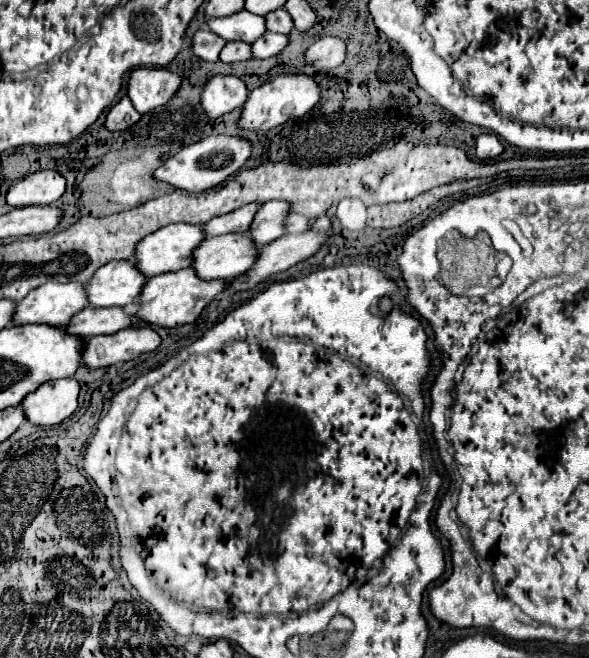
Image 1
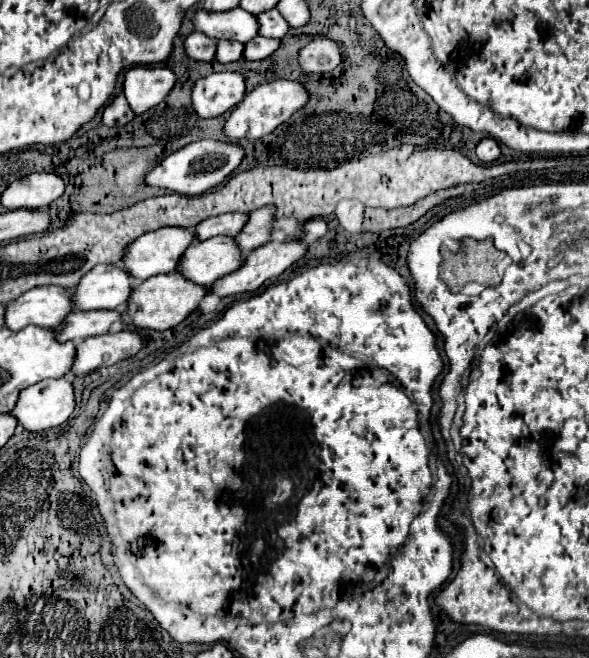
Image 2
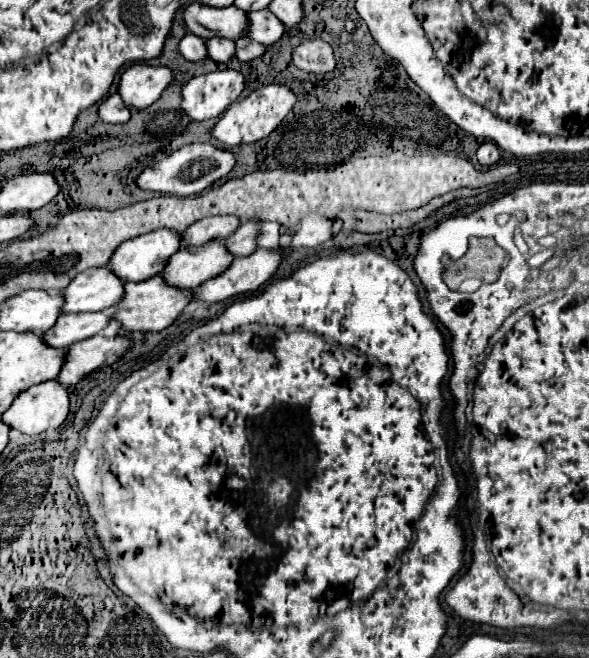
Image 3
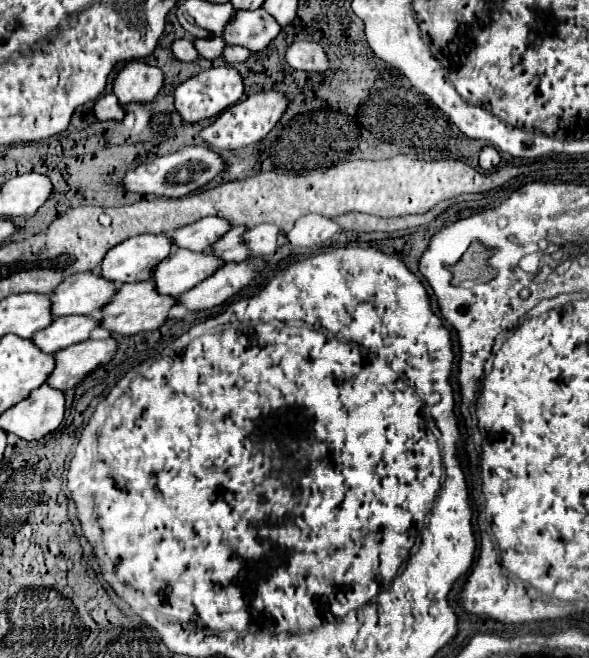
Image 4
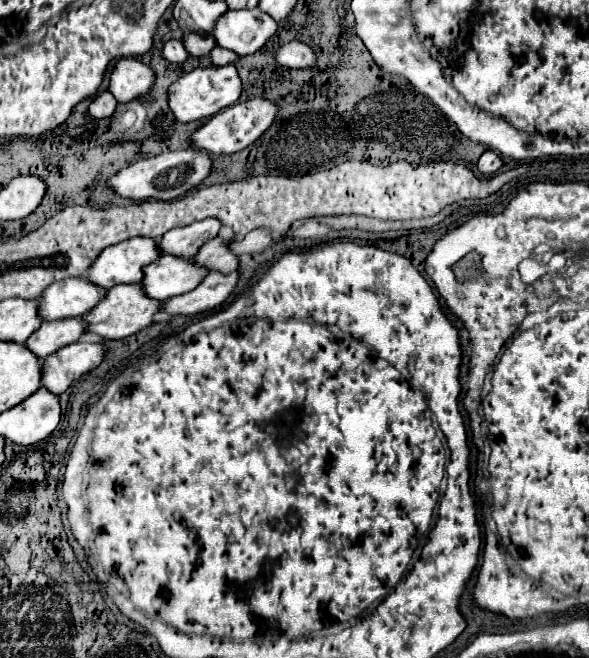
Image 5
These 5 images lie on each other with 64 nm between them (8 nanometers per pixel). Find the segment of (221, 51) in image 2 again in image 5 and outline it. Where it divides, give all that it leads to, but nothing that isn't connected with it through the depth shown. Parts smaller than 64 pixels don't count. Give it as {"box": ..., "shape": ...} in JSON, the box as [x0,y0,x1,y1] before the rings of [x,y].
{"box":[184,34,216,58],"shape":[[[188,34],[184,36],[184,46],[190,52],[190,56],[202,58],[202,56],[210,56],[212,48],[216,46],[216,40],[212,34]]]}

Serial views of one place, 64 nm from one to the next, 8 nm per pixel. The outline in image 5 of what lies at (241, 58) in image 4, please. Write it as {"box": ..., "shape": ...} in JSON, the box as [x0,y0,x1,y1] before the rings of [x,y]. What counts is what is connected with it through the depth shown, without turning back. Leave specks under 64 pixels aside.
{"box":[210,46,240,66],"shape":[[[216,46],[216,48],[212,50],[212,54],[210,54],[210,62],[212,62],[214,66],[234,64],[236,60],[240,60],[240,56],[236,56],[236,52],[228,52],[228,50],[220,48],[220,46]]]}

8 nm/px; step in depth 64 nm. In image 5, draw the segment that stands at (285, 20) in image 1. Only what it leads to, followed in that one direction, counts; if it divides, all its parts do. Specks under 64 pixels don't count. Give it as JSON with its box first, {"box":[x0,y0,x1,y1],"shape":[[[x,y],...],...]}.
{"box":[214,8,278,56],"shape":[[[260,8],[228,10],[214,28],[218,46],[240,56],[258,52],[278,30],[278,24]]]}

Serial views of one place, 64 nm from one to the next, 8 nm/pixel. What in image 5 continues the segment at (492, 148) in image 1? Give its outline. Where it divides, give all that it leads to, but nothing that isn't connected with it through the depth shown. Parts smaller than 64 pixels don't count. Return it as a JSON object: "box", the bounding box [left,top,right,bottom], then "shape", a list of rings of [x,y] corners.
{"box":[478,150,502,174],"shape":[[[486,150],[486,152],[480,156],[480,160],[478,160],[478,170],[480,170],[482,174],[494,174],[494,172],[498,172],[500,166],[502,166],[502,160],[500,160],[500,156],[498,156],[496,152],[492,152],[492,150]]]}

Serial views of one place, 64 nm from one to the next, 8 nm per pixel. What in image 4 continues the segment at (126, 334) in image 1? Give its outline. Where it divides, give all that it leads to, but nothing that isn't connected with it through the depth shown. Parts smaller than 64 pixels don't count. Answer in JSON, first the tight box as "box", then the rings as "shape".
{"box":[48,336,118,390],"shape":[[[110,336],[106,340],[84,340],[54,354],[56,368],[48,384],[58,390],[74,388],[88,372],[108,364],[118,352],[118,342]]]}

